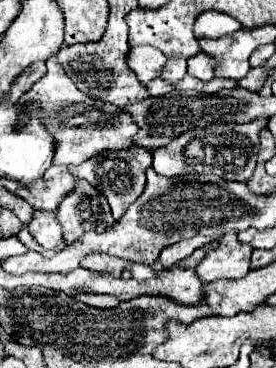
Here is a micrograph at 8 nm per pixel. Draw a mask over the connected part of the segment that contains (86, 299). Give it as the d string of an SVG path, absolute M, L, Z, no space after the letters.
M78 292L76 298L88 306L94 306L94 308L116 308L120 304L118 298L114 296L106 296L106 294L92 294L92 292Z

